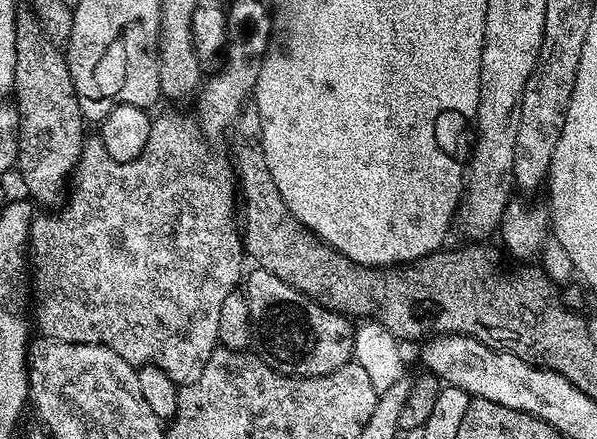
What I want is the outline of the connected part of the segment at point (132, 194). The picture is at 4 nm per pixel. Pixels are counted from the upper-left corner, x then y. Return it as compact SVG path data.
M222 69L215 72L209 79L212 80L209 83L207 80L201 86L194 99L196 119L192 115L179 115L176 111L164 111L160 116L157 114L152 121L150 141L146 141L146 149L142 149L142 153L134 161L125 163L114 161L114 157L106 153L106 145L99 137L85 138L84 151L80 154L78 165L72 173L71 187L67 192L66 202L51 213L37 214L32 221L30 236L30 267L34 272L35 330L37 327L40 330L37 332L45 339L109 347L114 349L114 353L118 353L118 357L122 357L122 361L126 361L131 367L139 369L148 364L157 366L177 385L192 383L200 375L200 370L206 365L213 351L217 350L222 305L226 297L241 286L242 272L245 270L244 263L246 264L242 231L238 226L238 184L229 152L226 150L225 135L249 100L253 98L256 83L250 75L240 73L236 77L236 75L228 75Z

